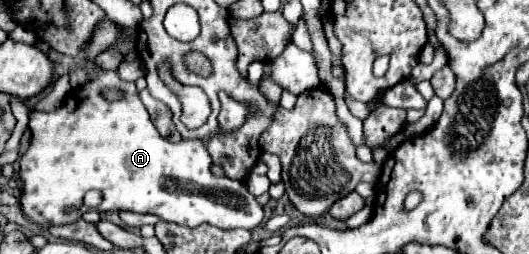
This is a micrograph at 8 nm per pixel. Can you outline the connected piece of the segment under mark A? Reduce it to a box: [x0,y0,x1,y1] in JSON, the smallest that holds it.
[20,71,264,229]

